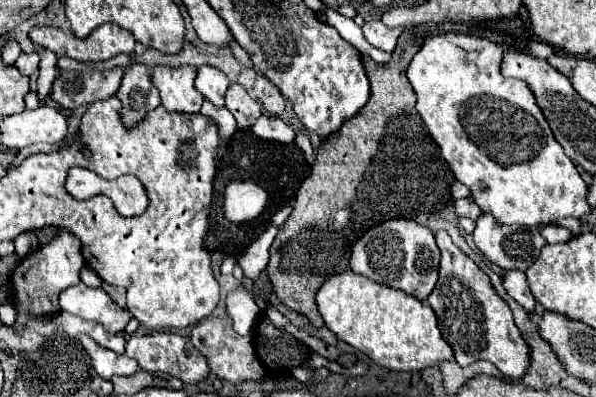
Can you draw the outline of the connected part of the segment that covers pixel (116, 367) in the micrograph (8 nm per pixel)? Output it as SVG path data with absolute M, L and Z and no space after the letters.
M80 334L80 342L86 348L86 352L90 354L94 370L106 380L110 380L112 376L130 376L138 370L138 362L134 362L132 358L128 358L124 354L116 354L108 348L100 346L88 334Z

